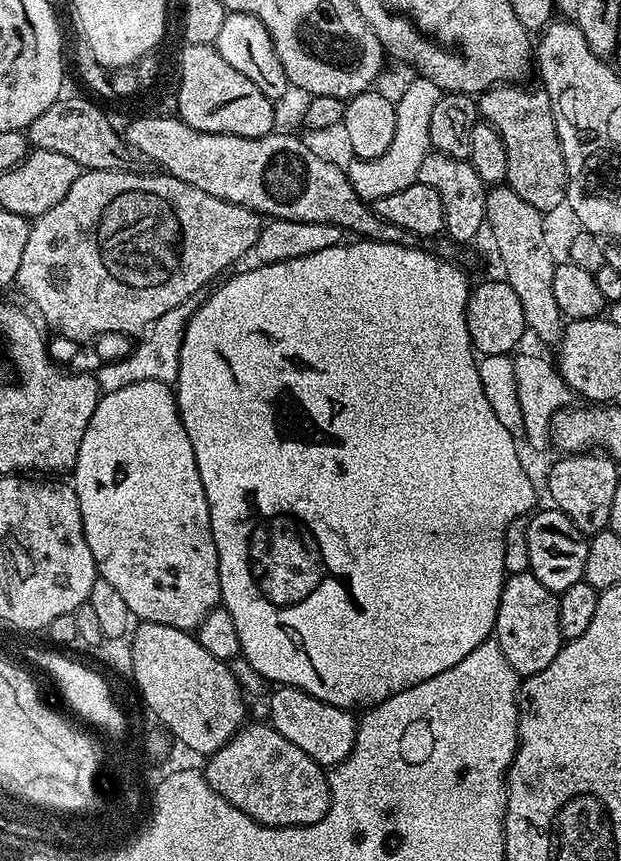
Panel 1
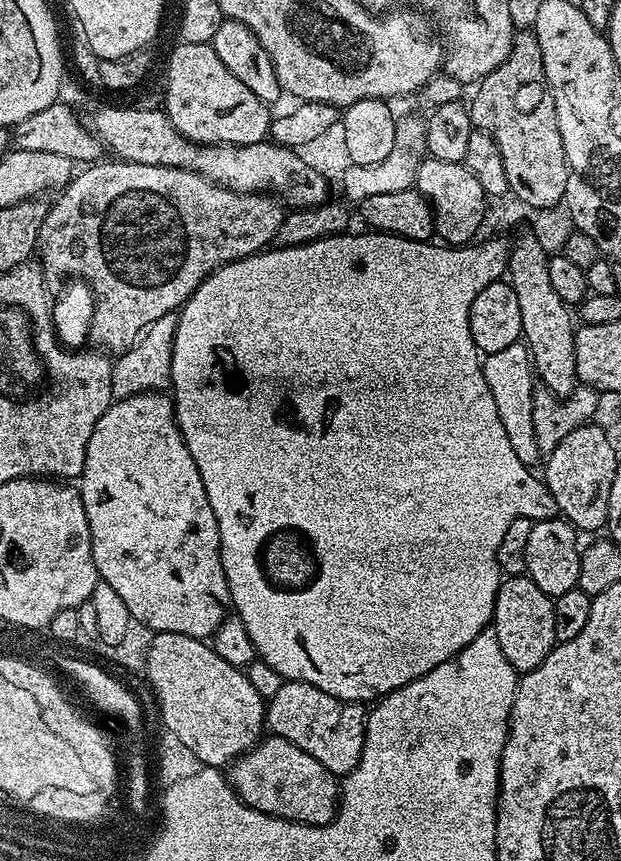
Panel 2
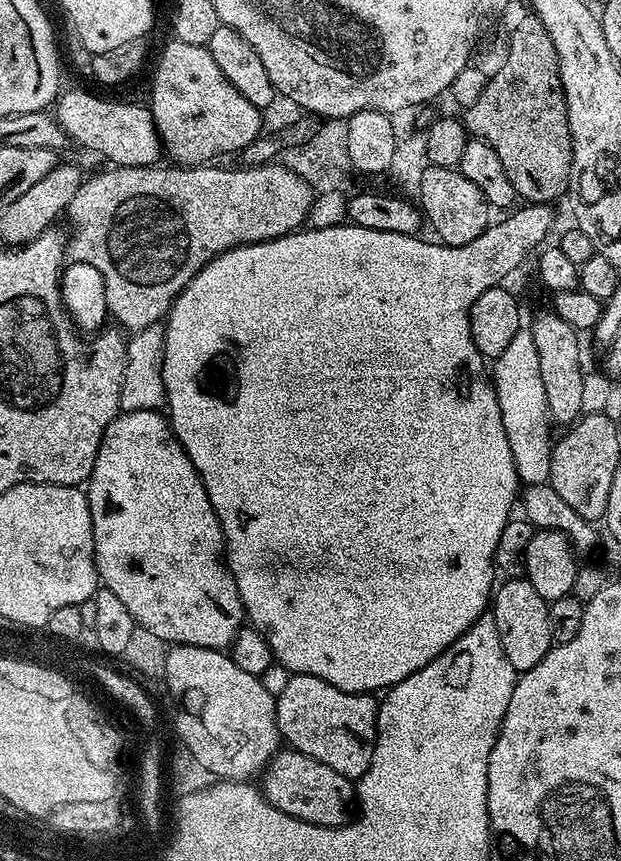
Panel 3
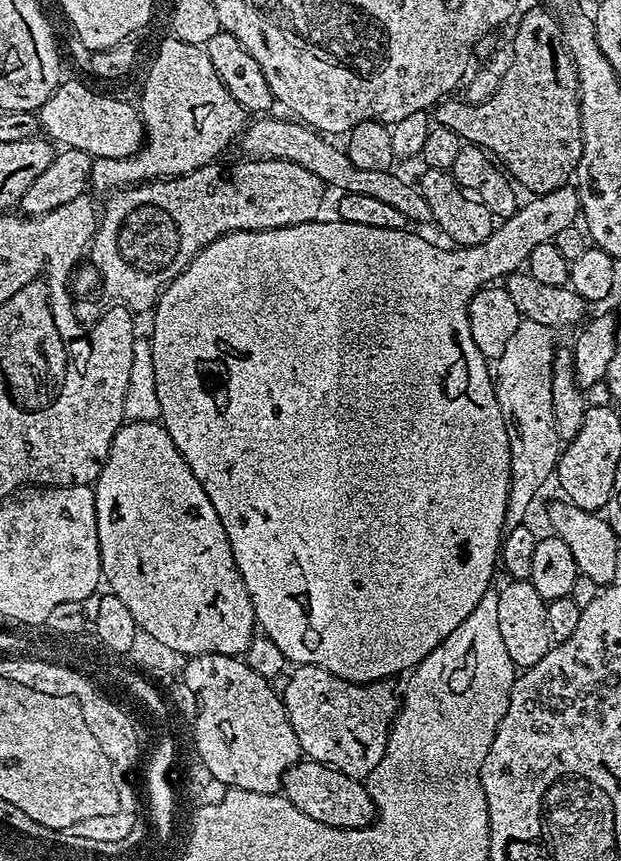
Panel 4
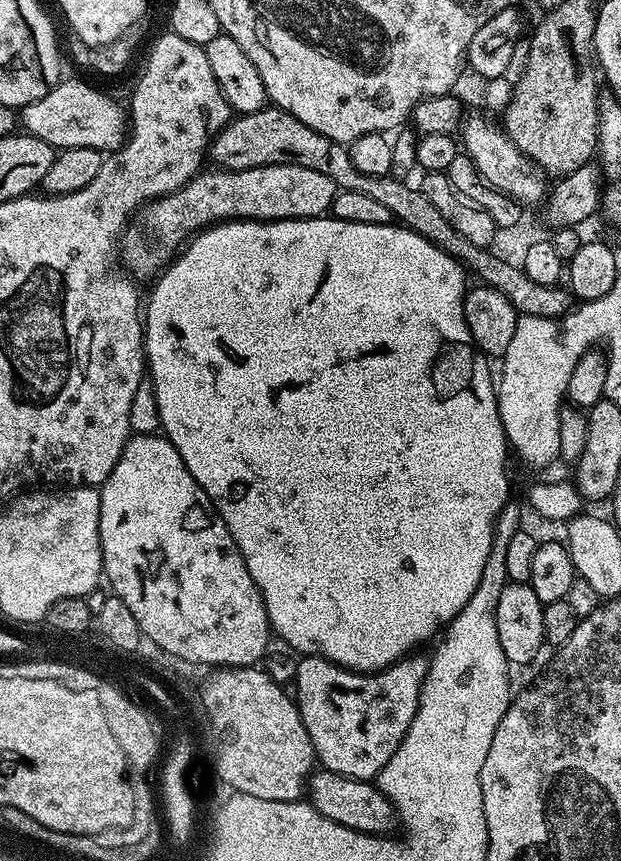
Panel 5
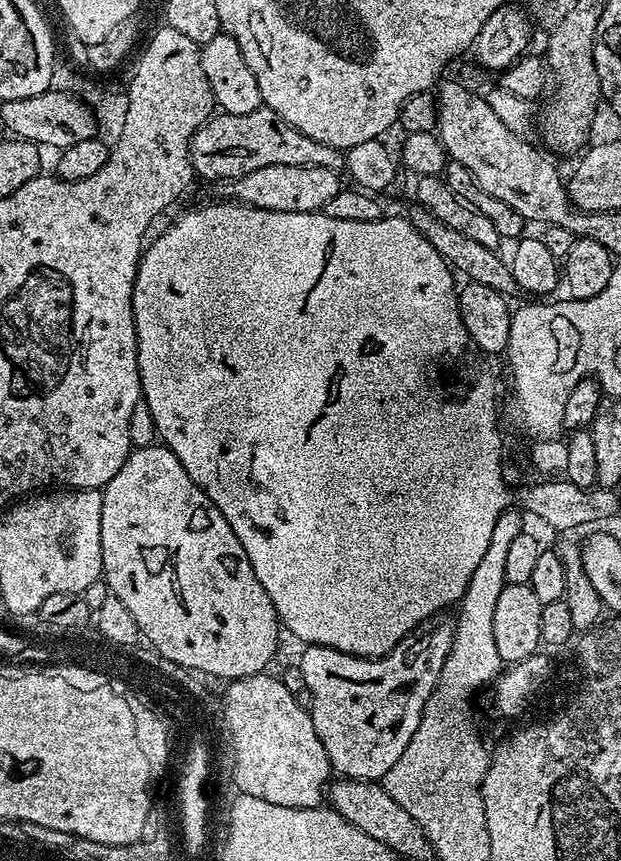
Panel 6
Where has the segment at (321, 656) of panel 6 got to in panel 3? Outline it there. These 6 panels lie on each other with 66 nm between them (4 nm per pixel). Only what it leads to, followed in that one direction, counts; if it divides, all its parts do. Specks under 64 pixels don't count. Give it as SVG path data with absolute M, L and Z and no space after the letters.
M301 672L289 675L276 696L276 721L283 743L306 754L350 781L359 781L374 758L378 700L366 692L347 692L322 678Z

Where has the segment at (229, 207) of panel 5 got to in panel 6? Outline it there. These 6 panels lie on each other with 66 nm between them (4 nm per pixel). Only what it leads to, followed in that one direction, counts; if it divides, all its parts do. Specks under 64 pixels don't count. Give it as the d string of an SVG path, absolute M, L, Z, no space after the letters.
M262 166L254 174L246 174L240 180L231 181L230 188L237 201L251 208L282 210L283 212L318 212L326 202L342 190L341 177L329 168L318 166Z

